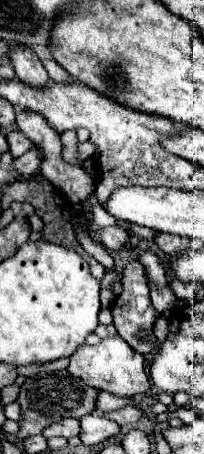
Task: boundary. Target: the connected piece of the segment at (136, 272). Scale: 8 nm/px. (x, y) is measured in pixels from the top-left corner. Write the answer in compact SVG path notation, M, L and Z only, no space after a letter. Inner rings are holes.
M132 260L124 266L122 270L122 294L114 300L112 304L112 316L114 316L114 326L118 330L118 336L122 336L132 350L138 354L150 354L158 346L158 338L154 334L154 322L158 320L158 312L150 304L150 294L148 294L148 282L144 274L144 266L138 260Z

